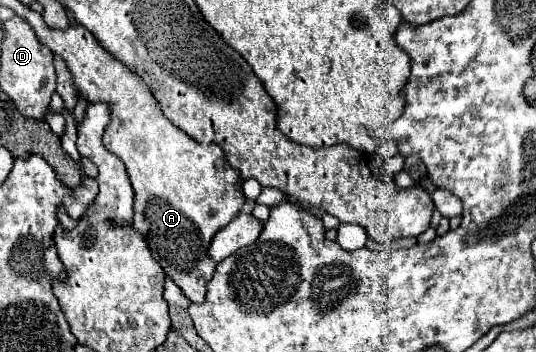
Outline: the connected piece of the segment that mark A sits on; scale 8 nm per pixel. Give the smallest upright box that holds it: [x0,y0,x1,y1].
[40,27,244,303]

